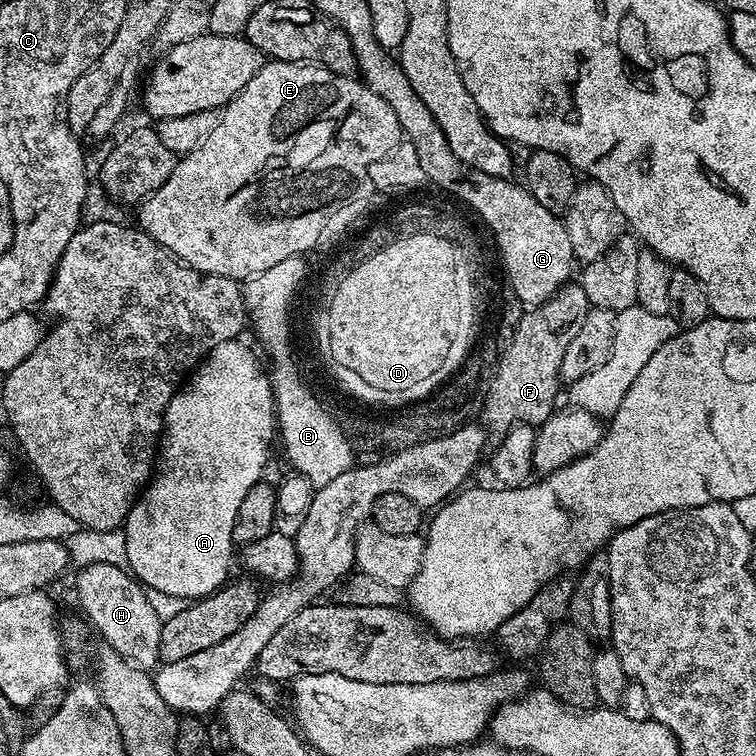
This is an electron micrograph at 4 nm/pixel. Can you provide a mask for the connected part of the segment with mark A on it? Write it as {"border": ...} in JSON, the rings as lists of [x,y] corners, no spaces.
{"border":[[[235,339],[214,346],[214,350],[208,352],[195,371],[189,375],[186,383],[170,398],[164,411],[164,430],[160,437],[152,478],[144,485],[143,492],[136,497],[136,504],[128,511],[128,516],[122,525],[126,538],[127,571],[131,572],[145,589],[172,596],[175,600],[191,602],[200,599],[201,596],[211,596],[217,588],[224,587],[229,579],[228,567],[231,566],[232,560],[234,564],[232,531],[236,525],[238,506],[242,506],[242,498],[246,498],[250,486],[261,483],[263,476],[260,475],[268,464],[268,451],[272,448],[272,440],[274,444],[274,401],[269,373],[263,363],[260,365],[256,361],[255,354],[246,345],[240,343],[239,339]]]}

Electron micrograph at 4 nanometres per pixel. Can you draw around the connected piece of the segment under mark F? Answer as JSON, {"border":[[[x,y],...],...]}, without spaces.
{"border":[[[569,282],[563,284],[545,304],[538,304],[534,310],[526,313],[527,320],[518,322],[520,332],[515,332],[516,343],[509,348],[508,355],[499,353],[494,371],[486,384],[486,395],[482,400],[482,416],[484,412],[482,424],[491,435],[493,432],[496,438],[504,437],[516,424],[533,426],[545,424],[553,412],[557,411],[556,395],[559,394],[560,387],[562,387],[560,378],[562,354],[566,354],[566,346],[570,346],[570,341],[578,335],[578,330],[586,318],[589,307],[586,290],[582,290],[579,282]]]}

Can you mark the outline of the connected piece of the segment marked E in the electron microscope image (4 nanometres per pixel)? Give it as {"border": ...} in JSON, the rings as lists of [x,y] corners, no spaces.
{"border":[[[269,59],[258,70],[258,74],[254,74],[254,78],[246,82],[243,90],[230,103],[224,105],[214,130],[210,130],[206,139],[193,152],[183,153],[177,159],[170,178],[166,178],[160,189],[139,205],[139,227],[151,240],[171,252],[181,264],[206,274],[247,282],[253,276],[270,270],[270,266],[278,266],[278,262],[283,262],[285,258],[303,257],[304,252],[311,253],[321,233],[335,233],[337,229],[341,229],[348,212],[356,208],[358,202],[366,196],[368,180],[365,173],[368,164],[396,142],[398,124],[398,114],[394,114],[394,110],[390,110],[390,106],[386,106],[386,102],[378,98],[378,94],[374,94],[374,90],[370,90],[368,85],[359,79],[339,76],[315,62]]]}

